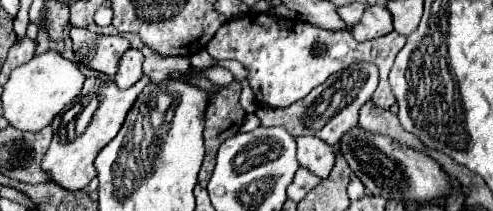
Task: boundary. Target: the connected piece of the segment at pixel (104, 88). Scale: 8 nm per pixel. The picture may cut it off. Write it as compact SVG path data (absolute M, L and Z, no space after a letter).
M97 74L95 76L87 76L85 80L85 88L81 92L81 96L97 96L99 98L99 106L97 110L93 112L93 118L89 122L89 126L85 128L83 134L67 140L61 136L61 123L62 123L62 114L61 112L57 115L51 126L54 131L53 140L51 140L51 146L47 150L47 154L43 156L41 160L41 168L43 172L49 174L49 180L55 182L57 186L65 188L65 190L71 190L71 192L77 192L77 190L83 190L95 176L97 176L97 170L93 166L93 160L95 156L99 154L99 148L103 148L103 144L109 144L115 134L119 132L129 108L133 106L135 98L139 96L139 92L149 84L149 78L143 76L143 80L139 80L135 86L131 86L129 90L121 90L115 86L113 80L101 80L101 84L97 86Z

